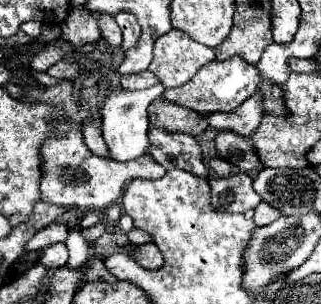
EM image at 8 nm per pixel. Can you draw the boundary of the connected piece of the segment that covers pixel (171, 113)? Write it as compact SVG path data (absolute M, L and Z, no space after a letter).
M157 98L149 106L149 122L155 128L169 132L183 132L189 136L199 136L207 130L207 122L203 114L177 106L175 102L167 102L165 98Z

